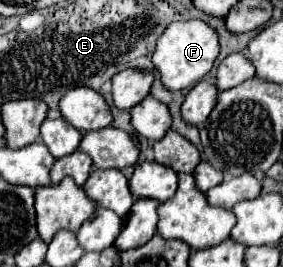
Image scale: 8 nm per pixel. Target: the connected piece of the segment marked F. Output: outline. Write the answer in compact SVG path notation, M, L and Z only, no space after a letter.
M193 19L193 21L171 23L163 31L163 35L157 39L157 47L153 51L151 61L159 73L163 87L167 87L169 91L179 91L179 89L189 89L195 83L199 83L201 77L211 71L217 55L219 55L217 33L201 19Z

